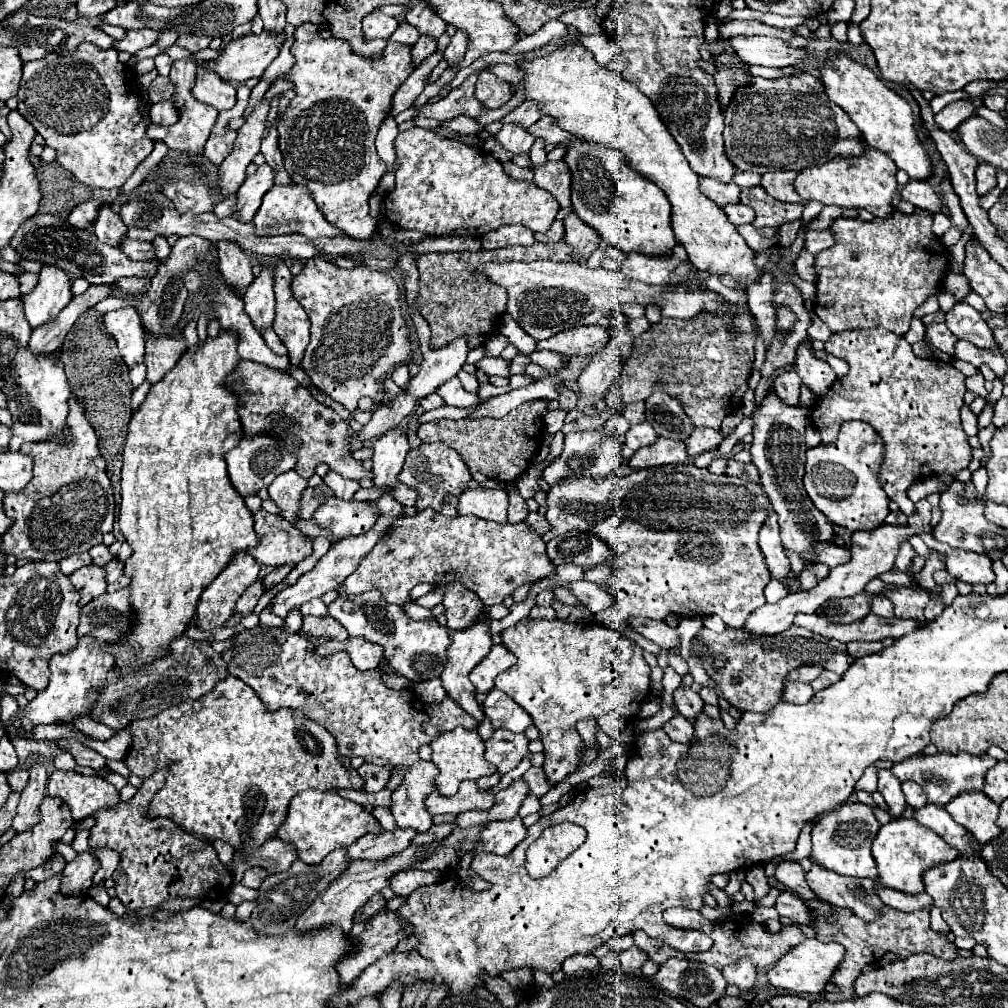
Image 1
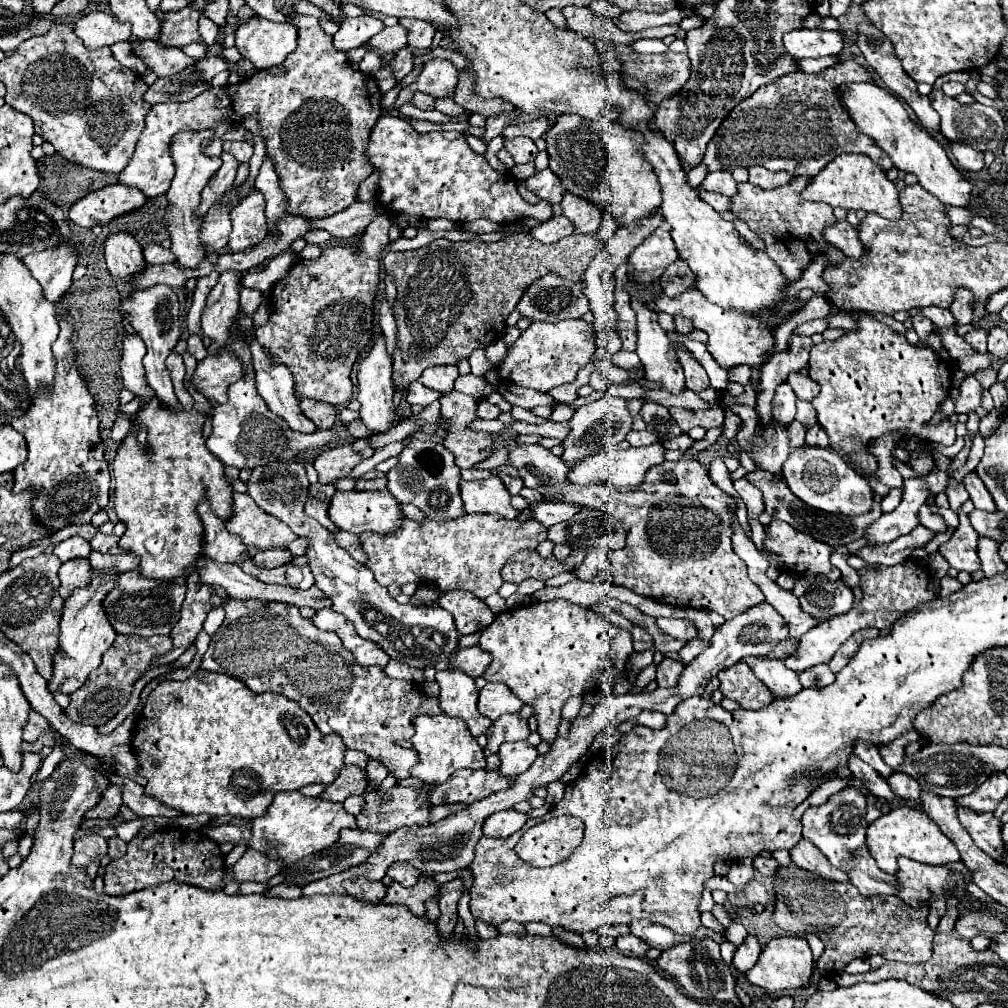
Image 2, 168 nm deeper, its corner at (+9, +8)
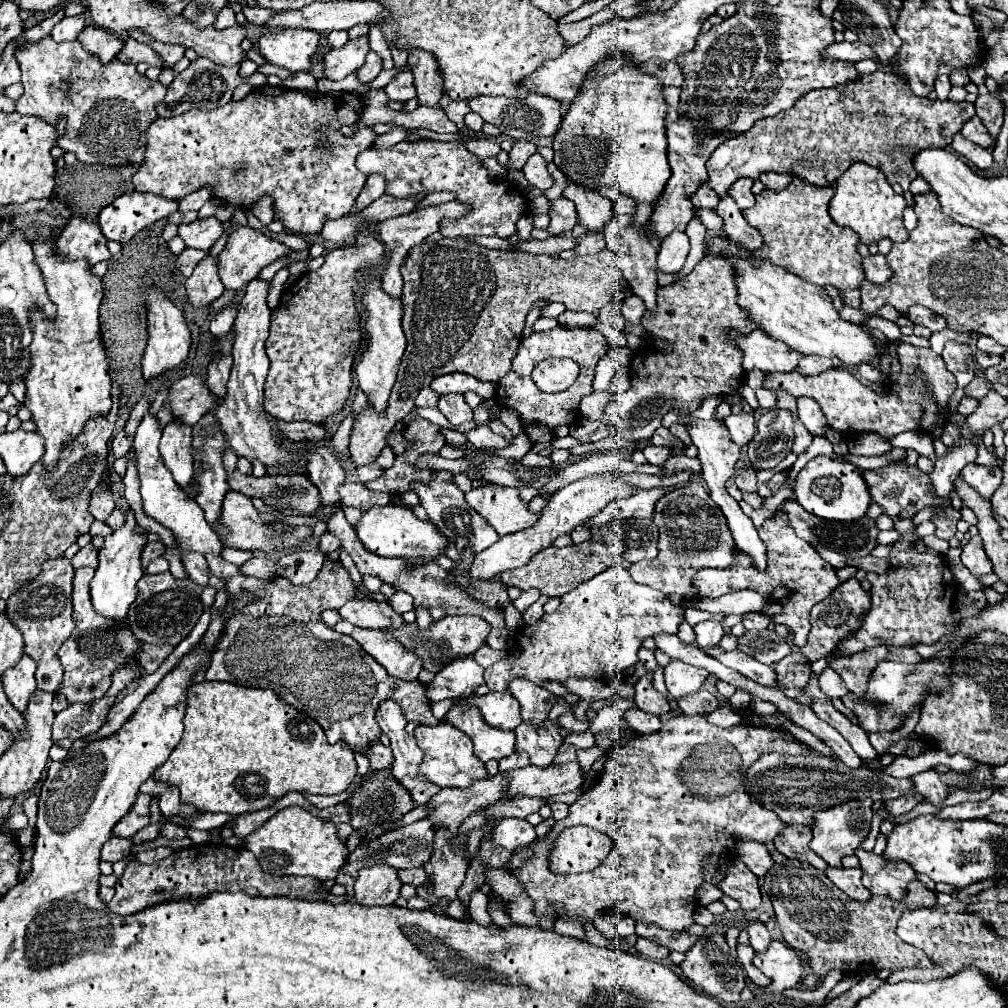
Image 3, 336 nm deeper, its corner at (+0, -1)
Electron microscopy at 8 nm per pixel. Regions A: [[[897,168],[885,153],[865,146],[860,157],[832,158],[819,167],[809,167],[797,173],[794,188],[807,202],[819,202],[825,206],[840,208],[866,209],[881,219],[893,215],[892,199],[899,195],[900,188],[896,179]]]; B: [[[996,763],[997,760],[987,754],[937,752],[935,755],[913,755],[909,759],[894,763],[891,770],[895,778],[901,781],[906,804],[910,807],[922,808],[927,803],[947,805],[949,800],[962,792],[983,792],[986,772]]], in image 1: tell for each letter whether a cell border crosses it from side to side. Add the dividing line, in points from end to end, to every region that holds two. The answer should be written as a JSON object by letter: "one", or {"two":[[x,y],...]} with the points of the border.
{"A":"one","B":{"two":[[901,782],[906,780],[917,782],[925,793],[927,802]]}}

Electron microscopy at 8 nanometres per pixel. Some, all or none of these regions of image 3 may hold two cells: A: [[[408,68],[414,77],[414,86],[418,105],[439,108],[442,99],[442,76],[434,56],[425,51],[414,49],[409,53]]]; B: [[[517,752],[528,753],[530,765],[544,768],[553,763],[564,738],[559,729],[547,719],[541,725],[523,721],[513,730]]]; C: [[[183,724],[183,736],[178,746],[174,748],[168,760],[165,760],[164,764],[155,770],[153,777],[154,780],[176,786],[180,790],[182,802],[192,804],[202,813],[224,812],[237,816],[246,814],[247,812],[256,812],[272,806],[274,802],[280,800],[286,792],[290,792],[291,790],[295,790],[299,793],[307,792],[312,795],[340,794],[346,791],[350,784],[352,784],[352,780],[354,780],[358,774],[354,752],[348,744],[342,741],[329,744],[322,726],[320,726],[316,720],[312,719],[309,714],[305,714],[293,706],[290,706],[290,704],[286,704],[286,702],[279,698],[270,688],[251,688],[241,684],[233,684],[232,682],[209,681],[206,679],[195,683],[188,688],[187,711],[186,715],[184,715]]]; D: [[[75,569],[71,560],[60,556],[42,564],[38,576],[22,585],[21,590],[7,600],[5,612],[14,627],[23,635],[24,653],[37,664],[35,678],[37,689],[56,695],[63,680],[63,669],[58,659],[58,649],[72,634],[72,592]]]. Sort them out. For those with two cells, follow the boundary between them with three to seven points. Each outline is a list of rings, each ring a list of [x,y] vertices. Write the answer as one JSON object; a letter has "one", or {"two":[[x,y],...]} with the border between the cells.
{"A":"one","B":"one","C":"one","D":"one"}

